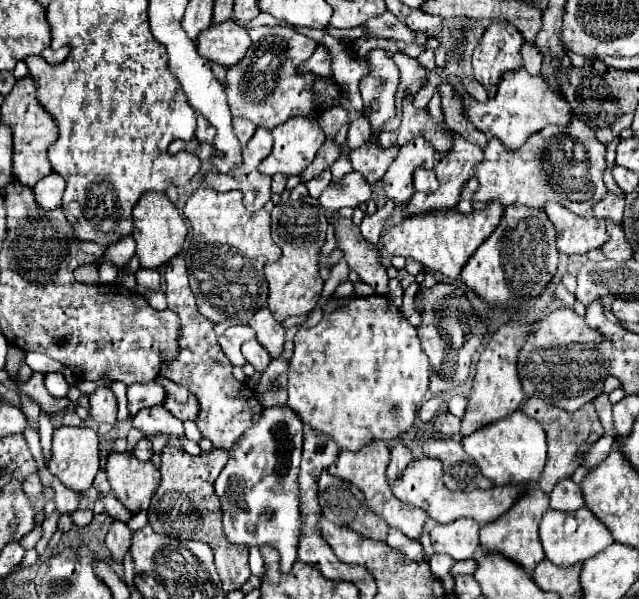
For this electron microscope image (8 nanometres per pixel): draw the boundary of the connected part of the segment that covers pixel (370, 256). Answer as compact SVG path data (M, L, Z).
M334 217L338 247L344 251L344 257L352 271L360 275L360 279L376 289L376 293L388 293L388 275L386 267L380 263L380 251L376 245L370 245L360 229L352 223L352 219Z

